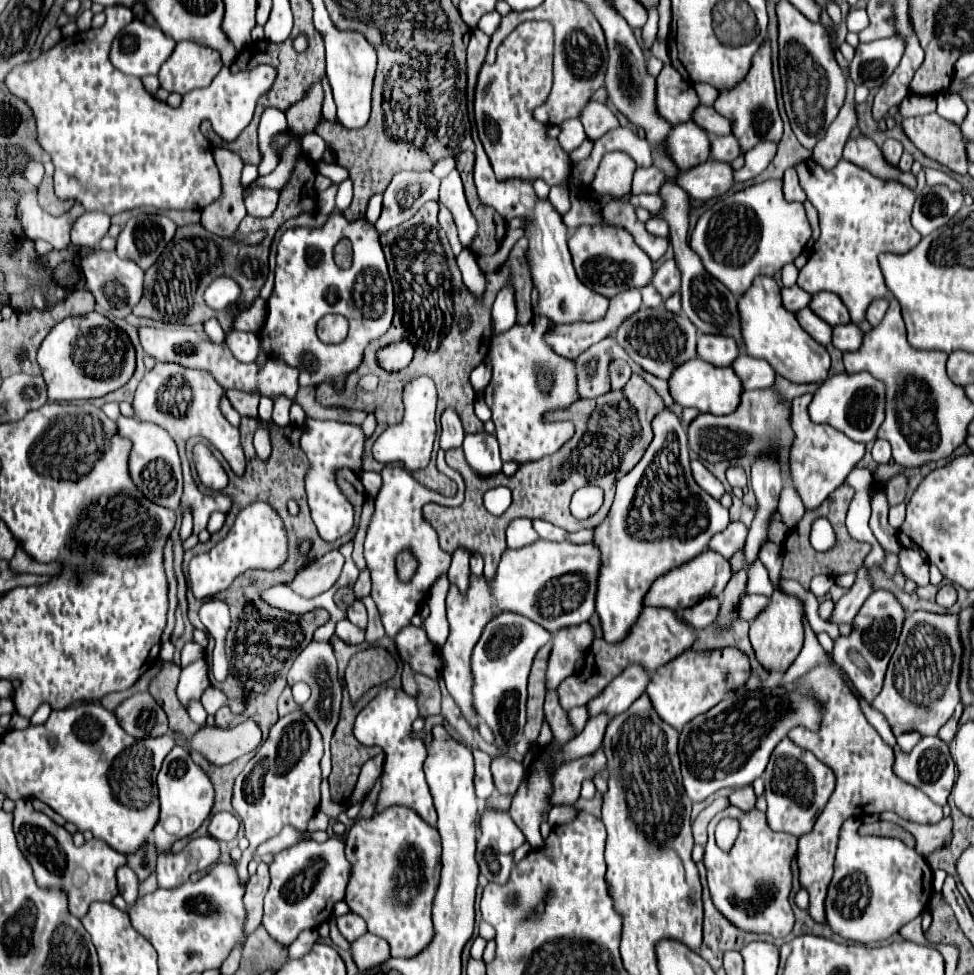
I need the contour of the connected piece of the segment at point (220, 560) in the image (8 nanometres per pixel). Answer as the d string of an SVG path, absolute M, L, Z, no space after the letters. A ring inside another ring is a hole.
M251 503L243 509L229 535L219 541L209 553L197 555L189 563L189 587L198 599L212 597L227 589L235 577L247 569L277 569L287 559L287 537L279 515L267 503Z

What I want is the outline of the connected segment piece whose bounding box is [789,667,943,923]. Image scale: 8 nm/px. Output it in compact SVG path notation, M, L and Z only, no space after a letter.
M815 667L805 677L795 681L797 687L803 687L803 691L813 691L823 703L825 703L825 715L823 725L819 733L811 733L803 727L791 729L789 739L811 751L819 761L823 761L827 767L833 769L837 777L837 787L827 801L823 813L819 815L815 827L811 833L803 835L799 839L797 849L797 863L799 863L799 881L809 891L811 903L809 913L815 917L815 921L825 923L823 913L823 901L827 893L827 885L833 877L833 863L835 863L835 851L839 841L839 829L841 823L849 817L863 819L873 813L893 811L901 819L911 823L939 823L943 819L943 809L929 801L929 797L915 789L913 785L901 781L893 775L893 749L881 739L881 735L867 723L865 715L859 709L859 701L853 697L853 693L843 683L841 675L833 667Z

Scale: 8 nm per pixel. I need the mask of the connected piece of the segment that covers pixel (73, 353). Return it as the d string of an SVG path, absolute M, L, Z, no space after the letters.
M93 311L59 321L39 347L37 361L49 389L49 401L97 399L121 389L135 373L135 347L129 335L105 315Z

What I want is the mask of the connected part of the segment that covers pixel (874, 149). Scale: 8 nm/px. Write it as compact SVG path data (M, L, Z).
M859 137L859 139L847 141L845 151L843 151L843 157L847 161L859 165L861 169L867 169L877 179L897 181L897 183L909 187L911 191L915 191L915 187L917 187L917 177L911 171L905 173L899 167L889 165L889 161L883 157L883 151L869 137Z

